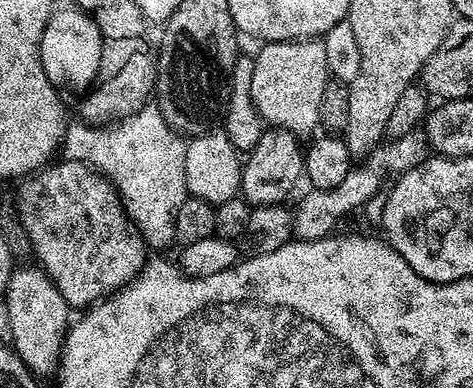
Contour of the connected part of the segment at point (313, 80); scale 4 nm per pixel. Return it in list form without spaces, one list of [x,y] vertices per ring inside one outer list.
[[[320,40],[264,42],[252,58],[250,96],[261,119],[269,127],[288,130],[295,136],[308,134],[320,126],[320,105],[330,75],[326,48]]]

